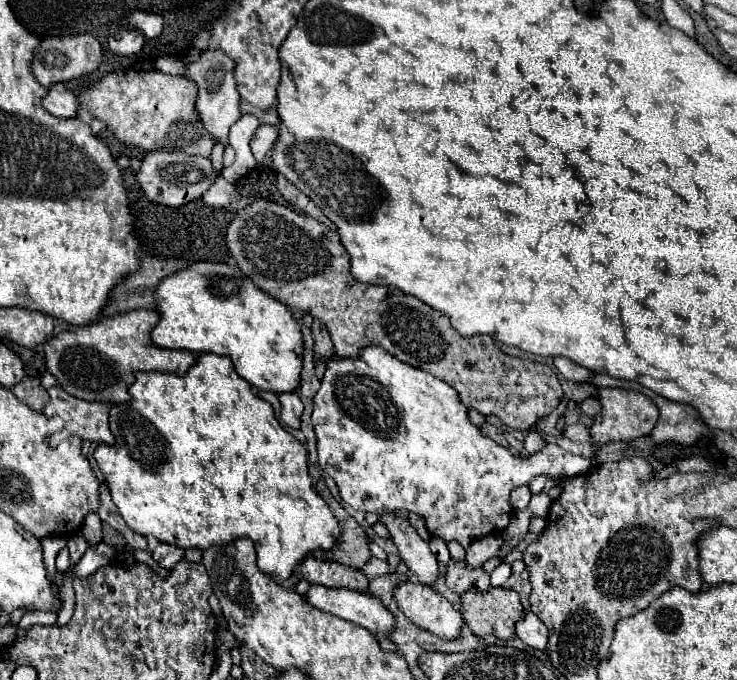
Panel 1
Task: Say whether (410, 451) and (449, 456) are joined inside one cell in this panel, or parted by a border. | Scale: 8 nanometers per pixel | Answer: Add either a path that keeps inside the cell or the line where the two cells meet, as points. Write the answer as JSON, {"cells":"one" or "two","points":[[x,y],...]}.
{"cells":"one","points":[[430,453]]}

